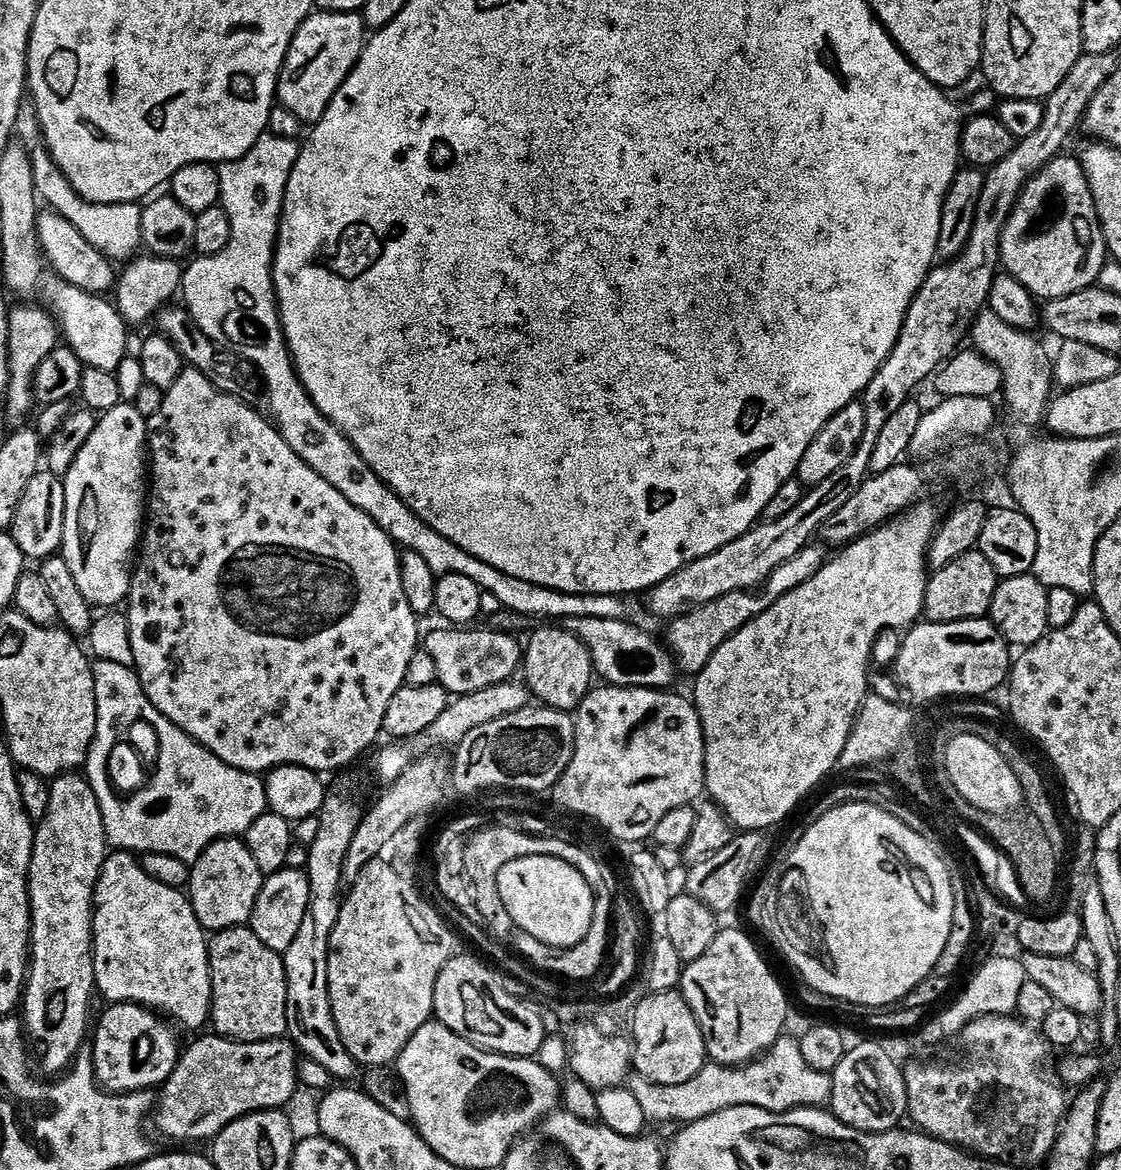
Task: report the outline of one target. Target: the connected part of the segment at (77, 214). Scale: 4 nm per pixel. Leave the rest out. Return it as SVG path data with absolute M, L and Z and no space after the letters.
M46 150L39 151L31 153L32 173L34 174L37 197L43 203L45 201L47 207L66 218L95 249L103 253L109 260L113 262L131 261L143 245L141 238L143 207L139 203L105 205L83 200L70 186L69 180L62 174L60 168L57 168L52 156Z

